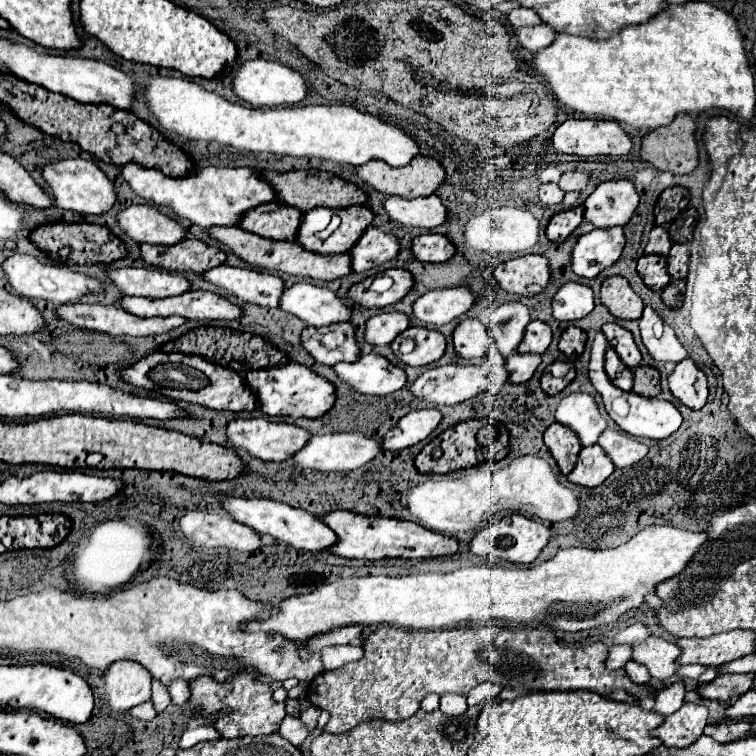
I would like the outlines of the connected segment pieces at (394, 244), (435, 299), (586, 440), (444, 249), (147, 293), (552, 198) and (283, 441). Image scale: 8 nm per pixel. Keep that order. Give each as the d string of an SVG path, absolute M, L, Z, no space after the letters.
M368 227L364 235L358 239L356 247L352 247L352 269L356 273L370 271L382 263L392 261L400 251L400 243L392 233L384 233L376 227Z
M450 287L450 289L434 289L424 293L414 303L414 315L430 325L446 325L458 315L466 313L470 307L474 307L478 301L478 295L470 291L470 287Z
M572 393L564 397L556 409L556 421L570 427L578 435L582 447L594 445L600 433L608 427L596 401L588 393Z
M424 233L412 241L412 253L416 255L416 259L428 263L444 263L450 257L454 257L456 247L446 235Z
M110 269L110 277L124 295L138 295L150 299L172 297L192 289L186 277L158 269Z
M546 183L540 187L540 201L544 205L560 205L564 199L564 191L556 183Z
M234 419L228 423L226 435L236 449L246 449L264 461L286 461L312 437L310 431L296 425L266 419Z

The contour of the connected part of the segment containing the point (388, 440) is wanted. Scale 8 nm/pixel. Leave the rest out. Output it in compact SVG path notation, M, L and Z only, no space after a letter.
M420 409L408 413L392 431L388 431L382 441L382 449L400 451L424 441L438 427L442 417L444 415L438 409Z

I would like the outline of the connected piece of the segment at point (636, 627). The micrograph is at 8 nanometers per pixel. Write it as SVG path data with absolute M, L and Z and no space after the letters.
M635 623L621 630L613 639L613 645L616 644L632 644L634 642L642 642L650 636L650 632L646 626L641 623Z

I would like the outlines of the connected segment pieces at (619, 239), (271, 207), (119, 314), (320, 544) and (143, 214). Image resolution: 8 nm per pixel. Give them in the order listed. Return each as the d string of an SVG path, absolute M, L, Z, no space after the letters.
M622 227L594 229L588 235L582 235L572 251L572 271L576 275L594 279L600 271L614 265L622 249L626 245L626 237Z
M272 201L248 211L240 221L240 227L260 237L292 241L296 239L300 223L302 223L302 211Z
M60 305L58 317L64 321L90 331L108 333L114 337L132 335L132 337L144 337L144 335L160 335L168 333L180 325L184 325L188 319L184 317L138 317L122 307L104 307L104 305Z
M218 495L218 499L236 521L252 527L258 533L272 535L276 537L276 541L284 541L296 549L316 553L316 551L330 549L338 541L338 535L318 515L290 507L286 503L276 503L270 499L236 499L236 497L224 497L224 495Z
M132 205L118 215L120 227L138 243L174 245L186 239L186 229L152 205Z

